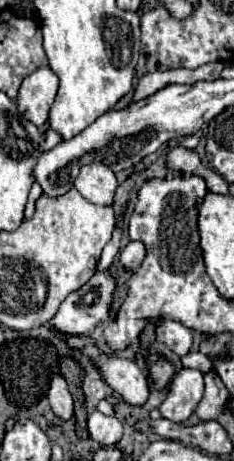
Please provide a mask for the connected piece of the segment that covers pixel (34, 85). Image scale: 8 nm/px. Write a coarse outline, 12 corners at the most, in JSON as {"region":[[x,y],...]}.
{"region":[[50,66],[24,78],[18,110],[44,126],[58,92]]}

